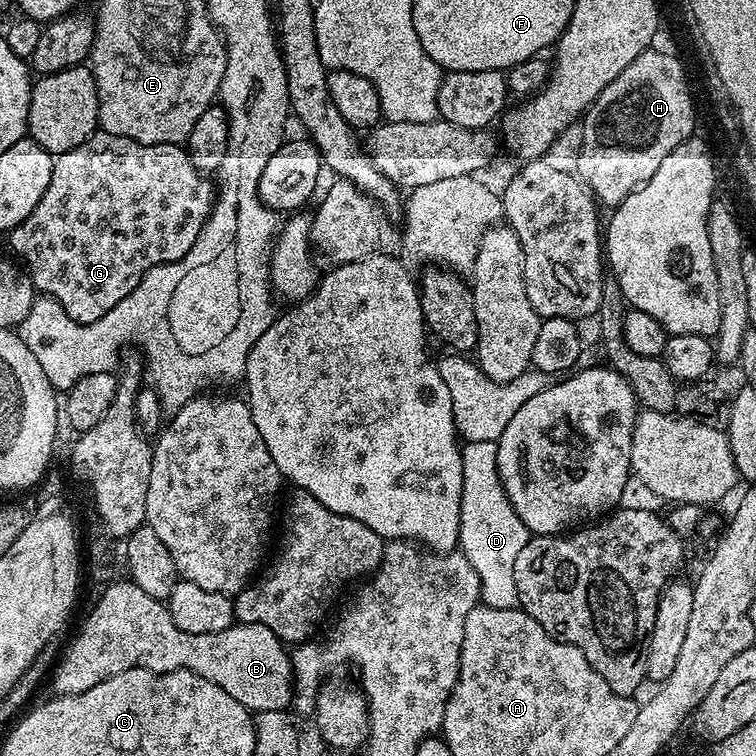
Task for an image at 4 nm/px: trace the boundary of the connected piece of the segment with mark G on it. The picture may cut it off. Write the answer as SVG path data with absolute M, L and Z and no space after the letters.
M97 130L90 138L86 138L86 142L74 146L74 150L59 153L53 159L50 186L46 186L46 194L42 194L42 202L38 202L38 206L34 206L34 210L30 214L30 218L26 218L26 222L22 222L17 228L7 233L6 240L13 252L11 255L21 265L26 266L27 274L32 280L32 287L36 289L37 293L50 296L59 302L62 310L66 310L66 314L70 318L74 318L74 322L79 324L98 322L98 318L102 318L102 314L114 310L114 306L118 306L118 302L122 302L122 298L126 298L126 294L134 291L138 282L142 282L142 278L151 268L159 264L178 262L178 258L186 255L190 246L194 246L202 226L208 221L212 207L216 205L218 188L213 181L211 184L208 180L211 179L192 165L187 147L179 144L143 144L134 142L130 138L122 138L118 134Z

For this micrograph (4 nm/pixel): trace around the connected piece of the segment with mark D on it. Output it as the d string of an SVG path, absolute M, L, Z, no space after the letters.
M496 441L467 442L461 447L462 454L462 506L460 507L459 551L474 566L480 583L480 598L492 608L514 608L518 605L518 586L514 586L514 561L522 546L530 539L528 527L518 518L510 498L502 484L498 470L498 446Z

